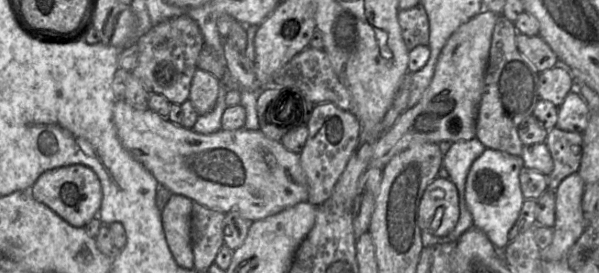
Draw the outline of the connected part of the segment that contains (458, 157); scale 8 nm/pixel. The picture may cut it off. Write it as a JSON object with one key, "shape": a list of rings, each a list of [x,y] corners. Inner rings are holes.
{"shape":[[[473,138],[468,141],[458,141],[452,144],[449,151],[443,156],[442,166],[447,170],[449,174],[449,179],[456,185],[459,195],[459,205],[460,205],[460,195],[465,195],[465,185],[466,178],[472,163],[485,151],[486,147],[477,138]]]}

